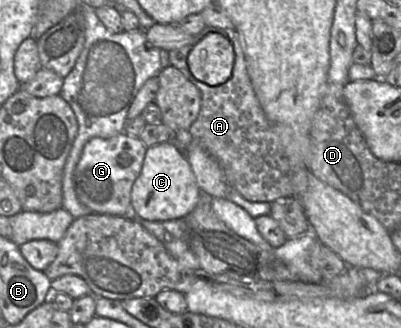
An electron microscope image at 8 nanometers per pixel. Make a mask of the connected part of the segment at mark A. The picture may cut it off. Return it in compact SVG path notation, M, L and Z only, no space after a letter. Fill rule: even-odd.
M206 26L194 39L190 45L183 46L178 49L168 51L171 66L177 68L182 74L192 82L201 93L201 109L197 119L188 129L192 136L193 142L200 144L208 154L210 154L221 166L228 184L236 189L239 194L251 202L269 202L272 203L279 198L293 196L291 184L291 170L288 160L284 153L284 147L277 133L276 124L270 122L257 99L253 89L251 79L249 77L244 53L240 44L239 36L228 37L233 45L234 50L234 66L230 78L223 84L209 86L191 74L187 57L193 44L200 40L212 30L224 30Z

